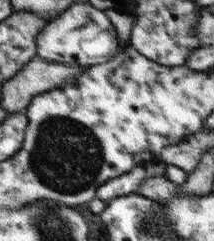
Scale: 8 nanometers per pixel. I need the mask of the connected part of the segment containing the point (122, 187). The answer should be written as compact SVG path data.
M162 163L152 165L152 167L147 167L142 164L136 165L124 175L104 181L100 187L96 188L94 198L102 202L107 202L115 197L130 193L140 194L140 183L143 183L144 179L150 179L150 177L165 177L165 169L166 166L164 167Z

